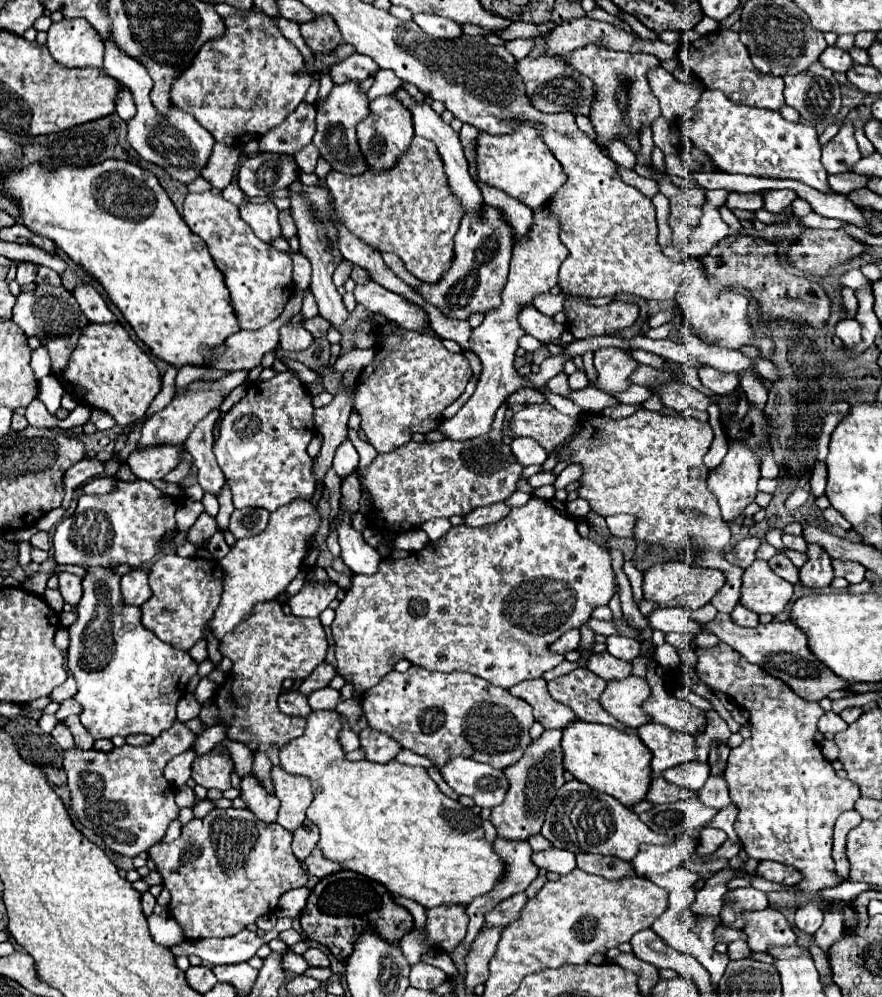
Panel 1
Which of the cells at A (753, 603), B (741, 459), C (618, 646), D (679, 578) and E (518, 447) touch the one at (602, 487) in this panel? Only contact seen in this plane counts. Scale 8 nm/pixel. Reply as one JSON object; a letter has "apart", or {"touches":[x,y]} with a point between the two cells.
{"A":{"touches":[741,585]},"B":{"touches":[716,498]},"C":"apart","D":{"touches":[722,573]},"E":{"touches":[535,440]}}

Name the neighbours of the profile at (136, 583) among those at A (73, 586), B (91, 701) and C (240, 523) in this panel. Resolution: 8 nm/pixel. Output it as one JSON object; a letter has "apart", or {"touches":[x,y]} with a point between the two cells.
{"A":"apart","B":{"touches":[122,596]},"C":"apart"}

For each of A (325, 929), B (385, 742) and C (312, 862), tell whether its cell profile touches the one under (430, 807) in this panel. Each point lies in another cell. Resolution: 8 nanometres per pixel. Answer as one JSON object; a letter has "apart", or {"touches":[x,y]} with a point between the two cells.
{"A":{"touches":[369,878]},"B":{"touches":[378,762]},"C":{"touches":[328,858]}}

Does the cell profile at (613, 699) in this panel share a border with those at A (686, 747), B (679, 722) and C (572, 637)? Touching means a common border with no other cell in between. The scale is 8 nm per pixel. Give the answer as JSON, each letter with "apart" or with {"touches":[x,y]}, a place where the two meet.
{"A":{"touches":[643,723]},"B":{"touches":[647,699]},"C":"apart"}

